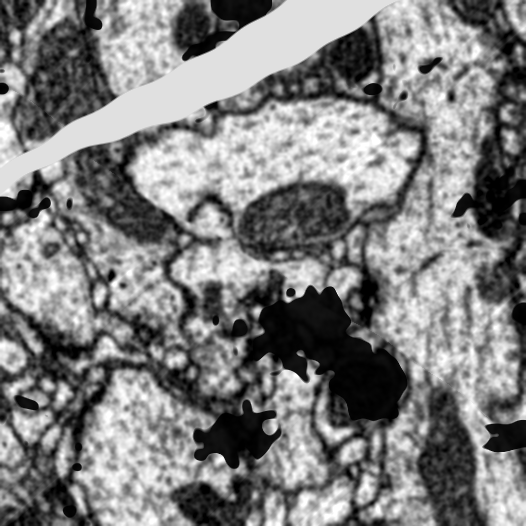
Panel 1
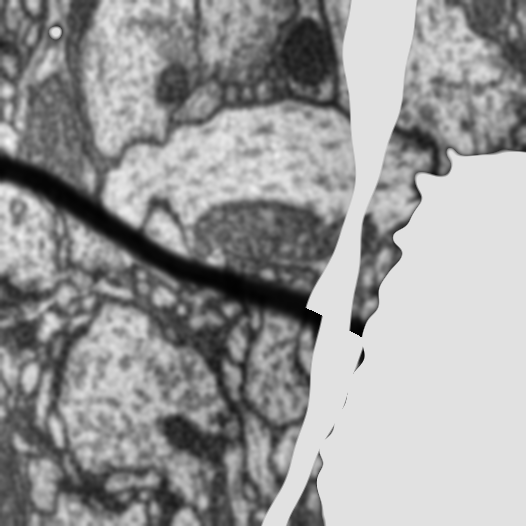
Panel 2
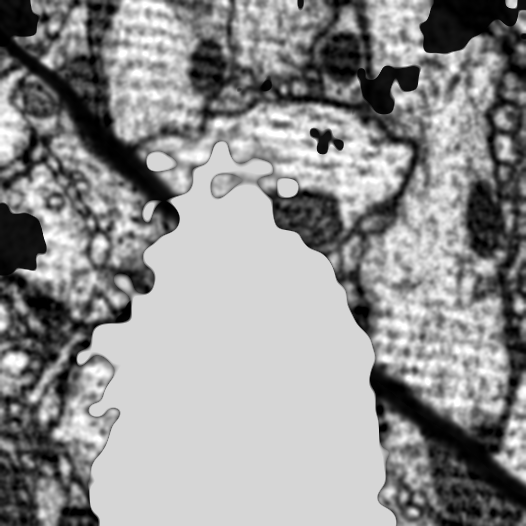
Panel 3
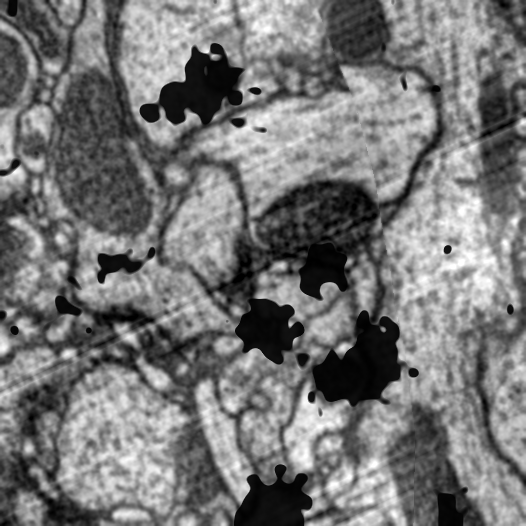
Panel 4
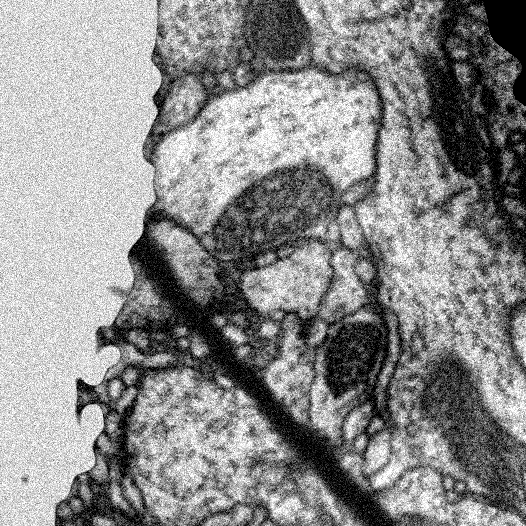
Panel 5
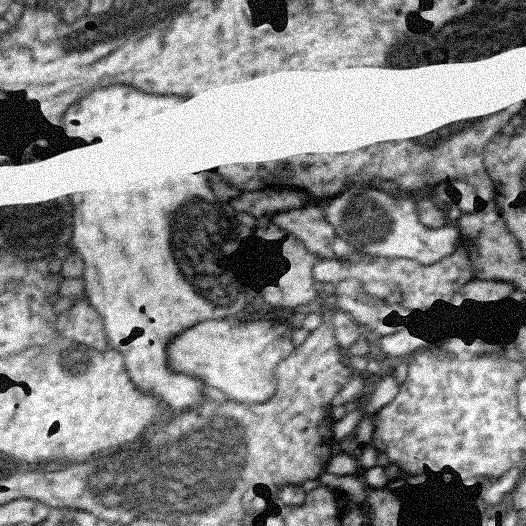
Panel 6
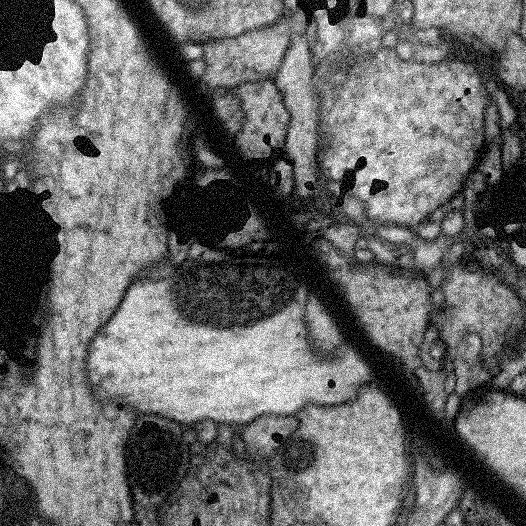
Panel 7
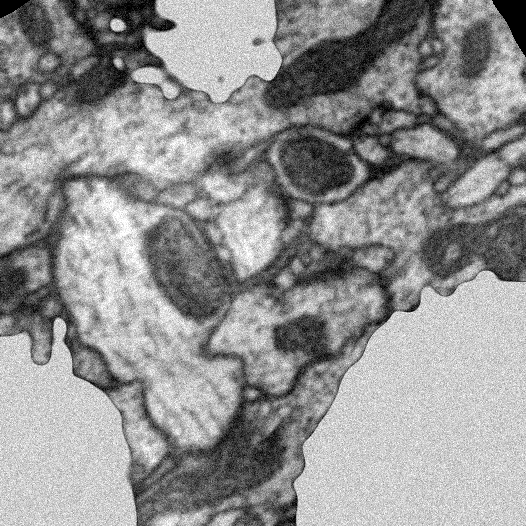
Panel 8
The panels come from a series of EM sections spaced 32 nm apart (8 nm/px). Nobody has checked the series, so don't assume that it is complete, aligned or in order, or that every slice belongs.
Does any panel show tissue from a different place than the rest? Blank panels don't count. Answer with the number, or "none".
none

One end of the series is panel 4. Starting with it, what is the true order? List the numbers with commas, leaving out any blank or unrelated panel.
4, 6, 7, 5, 2, 1, 3, 8

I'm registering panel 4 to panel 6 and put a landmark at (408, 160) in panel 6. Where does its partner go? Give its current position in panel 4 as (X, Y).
(384, 430)

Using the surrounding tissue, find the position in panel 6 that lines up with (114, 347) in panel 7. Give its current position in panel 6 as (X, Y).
(118, 109)

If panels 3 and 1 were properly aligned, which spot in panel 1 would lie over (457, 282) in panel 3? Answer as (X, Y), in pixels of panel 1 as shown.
(466, 263)

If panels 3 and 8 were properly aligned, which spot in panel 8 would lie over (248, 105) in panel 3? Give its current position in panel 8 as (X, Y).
(90, 349)

